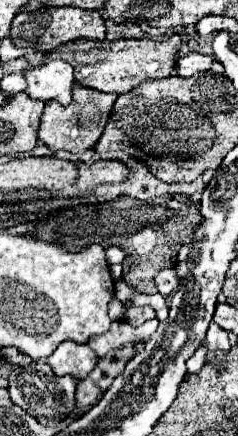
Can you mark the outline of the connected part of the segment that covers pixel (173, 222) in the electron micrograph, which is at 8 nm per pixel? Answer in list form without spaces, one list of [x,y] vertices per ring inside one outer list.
[[[161,195],[149,201],[119,197],[103,205],[65,209],[57,217],[39,225],[33,233],[29,233],[29,237],[43,239],[47,243],[59,243],[71,251],[81,251],[93,243],[99,243],[105,249],[117,245],[127,255],[127,275],[123,275],[123,281],[137,293],[157,293],[153,277],[161,269],[175,265],[179,247],[191,239],[193,227],[199,221],[199,205],[191,203],[189,197]]]

